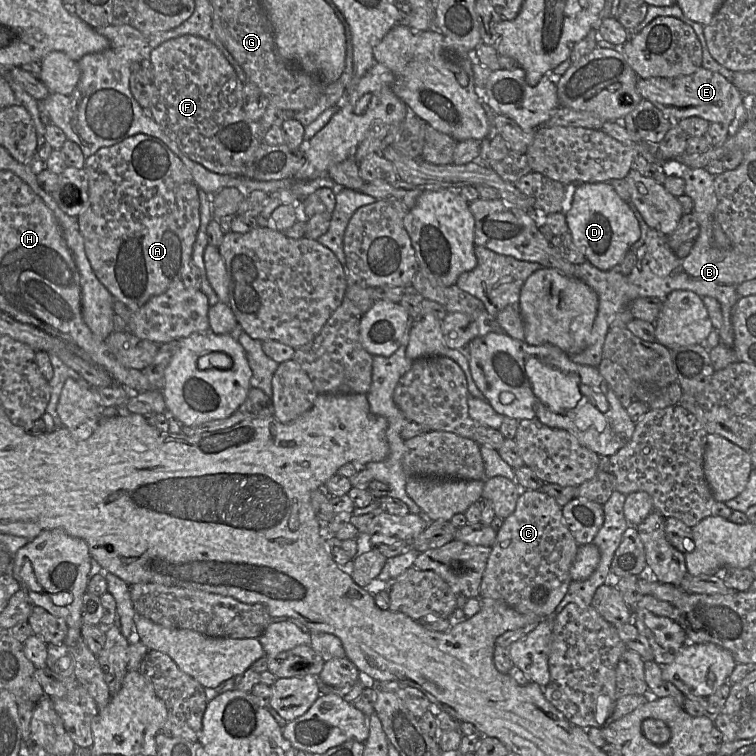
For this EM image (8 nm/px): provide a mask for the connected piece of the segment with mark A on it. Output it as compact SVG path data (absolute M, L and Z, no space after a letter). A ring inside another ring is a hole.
M143 133L128 137L115 145L100 148L86 159L84 168L88 174L89 197L77 219L84 239L86 255L95 275L112 296L124 303L131 312L136 311L151 297L164 293L174 280L181 279L183 271L192 259L193 247L200 227L199 188L189 169L162 140Z

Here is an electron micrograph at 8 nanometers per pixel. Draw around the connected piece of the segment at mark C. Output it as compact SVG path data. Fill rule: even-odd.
M522 490L515 511L502 521L491 547L479 597L503 601L521 614L533 613L540 618L553 617L572 582L570 569L579 546L567 526L562 507L554 498L541 490Z

